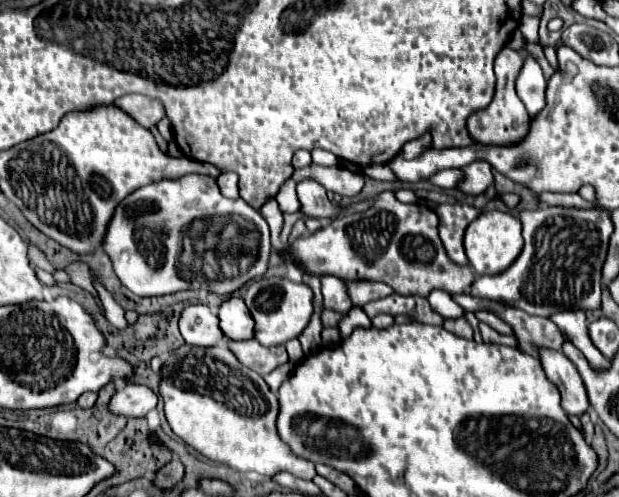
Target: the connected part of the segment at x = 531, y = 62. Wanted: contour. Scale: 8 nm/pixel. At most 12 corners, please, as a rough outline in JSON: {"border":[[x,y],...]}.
{"border":[[524,51],[516,93],[530,117],[544,107],[546,79]]}

